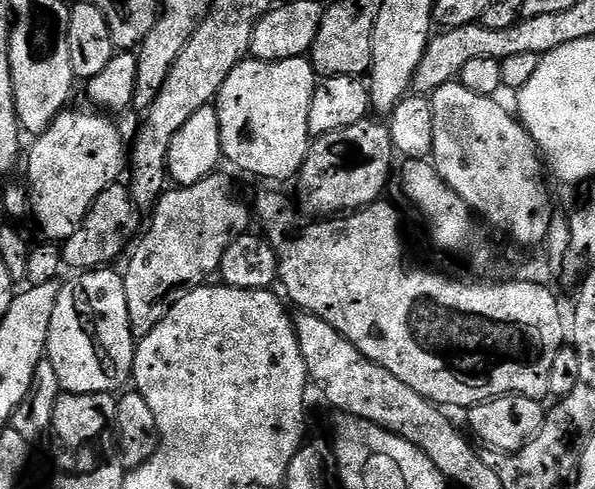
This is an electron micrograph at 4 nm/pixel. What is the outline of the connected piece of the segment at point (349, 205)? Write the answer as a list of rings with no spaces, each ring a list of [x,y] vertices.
[[[367,117],[358,124],[318,135],[309,145],[304,164],[296,175],[297,196],[309,218],[326,218],[350,213],[378,201],[395,159],[390,130],[384,122]]]

